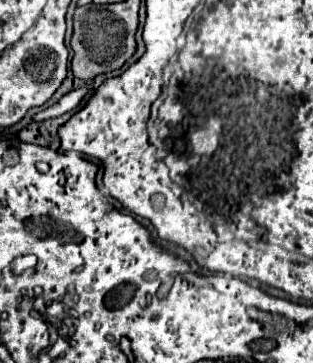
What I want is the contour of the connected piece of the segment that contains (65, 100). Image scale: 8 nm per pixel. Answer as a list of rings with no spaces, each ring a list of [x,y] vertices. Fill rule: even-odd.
[[[78,88],[78,90],[72,90],[72,92],[64,94],[56,104],[52,104],[52,106],[48,106],[48,108],[44,108],[44,110],[36,112],[36,114],[34,114],[34,120],[56,118],[56,116],[60,116],[60,114],[64,114],[64,112],[74,110],[74,108],[80,104],[80,100],[84,98],[84,94],[86,94],[86,92],[88,92],[88,88]]]

